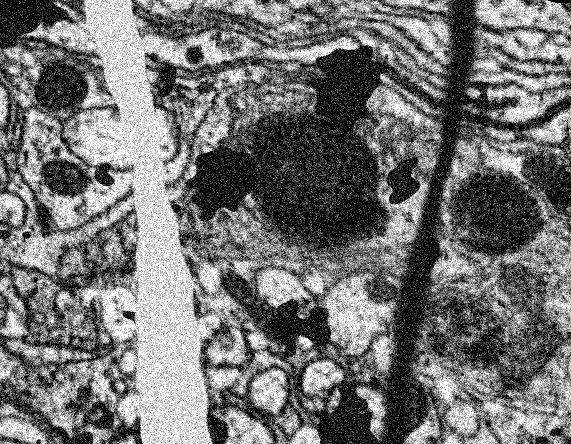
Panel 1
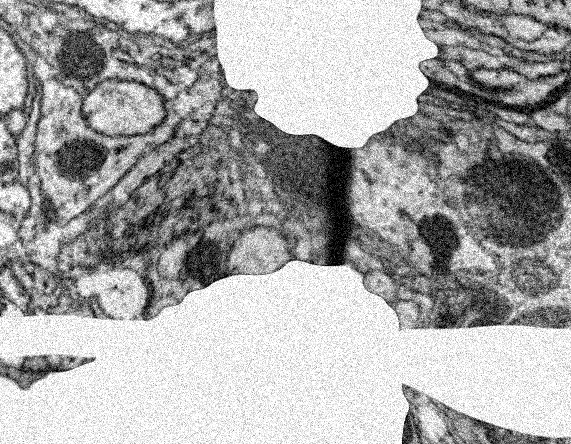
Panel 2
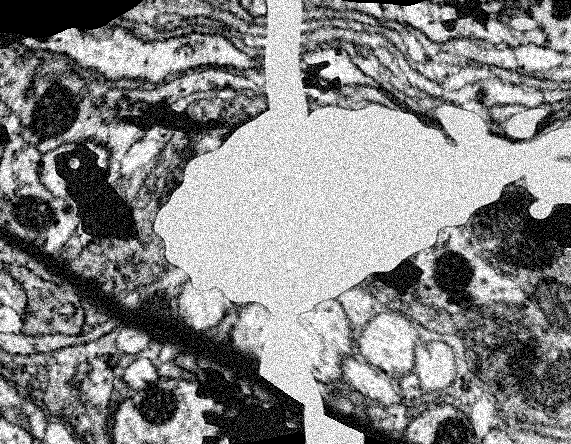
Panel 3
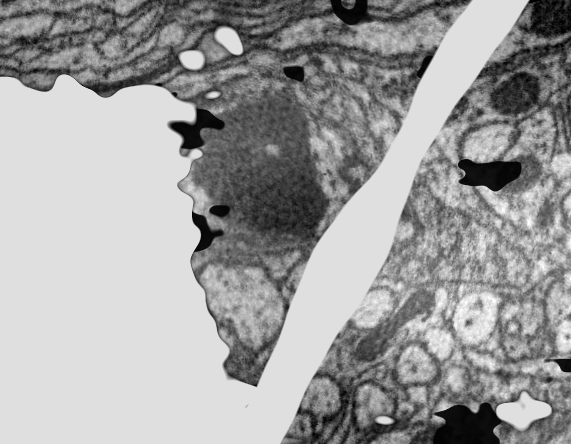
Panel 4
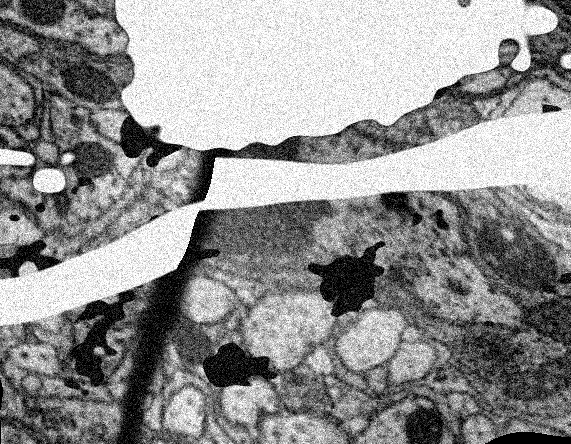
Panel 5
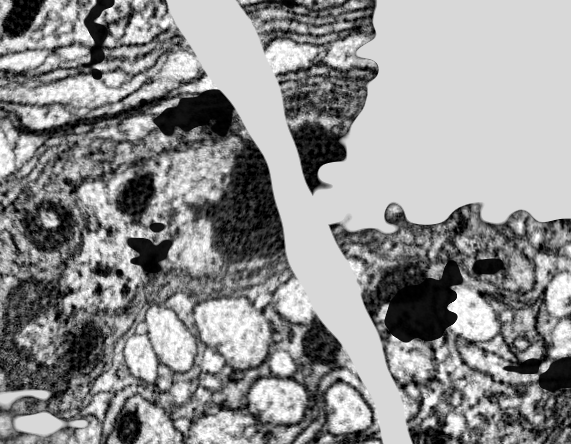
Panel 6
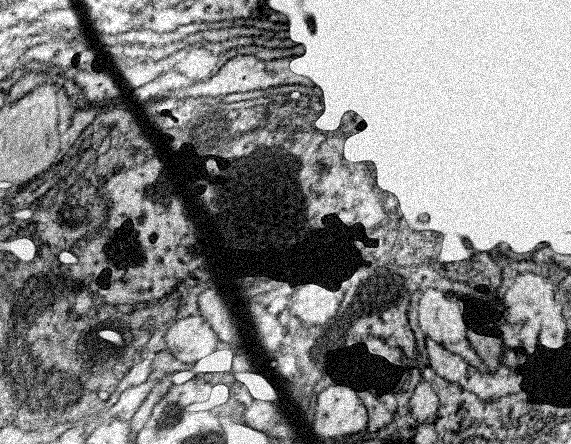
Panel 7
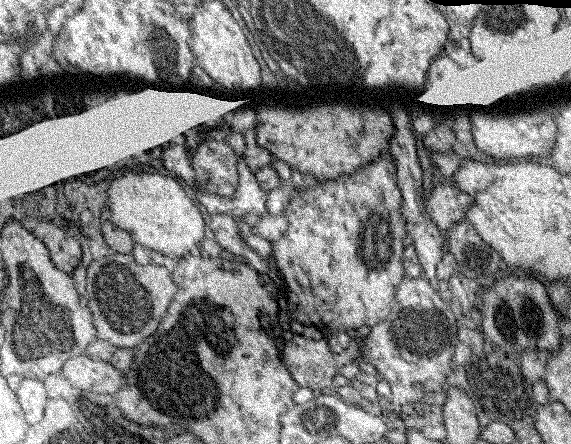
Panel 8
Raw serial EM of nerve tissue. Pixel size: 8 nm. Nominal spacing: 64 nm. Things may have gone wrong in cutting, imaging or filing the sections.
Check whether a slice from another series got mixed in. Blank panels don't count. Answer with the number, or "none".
8

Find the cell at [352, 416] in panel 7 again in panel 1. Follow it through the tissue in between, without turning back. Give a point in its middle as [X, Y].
[269, 391]

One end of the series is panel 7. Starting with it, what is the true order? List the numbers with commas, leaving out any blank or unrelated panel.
7, 6, 5, 4, 3, 2, 1

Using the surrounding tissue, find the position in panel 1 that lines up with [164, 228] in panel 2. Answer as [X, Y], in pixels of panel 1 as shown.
[190, 254]

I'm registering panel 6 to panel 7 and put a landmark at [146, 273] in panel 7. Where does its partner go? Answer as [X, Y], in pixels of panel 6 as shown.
[112, 288]

